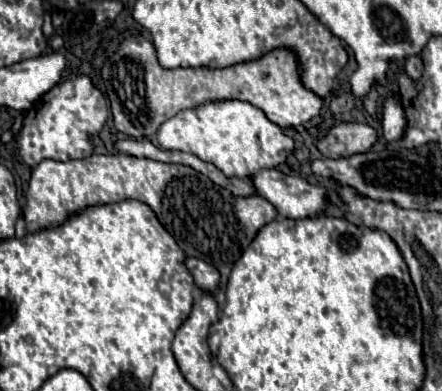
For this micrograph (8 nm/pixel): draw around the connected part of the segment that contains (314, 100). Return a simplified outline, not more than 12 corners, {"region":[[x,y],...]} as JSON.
{"region":[[123,39],[101,67],[117,131],[145,139],[181,109],[247,101],[279,127],[325,103],[285,47],[223,69],[165,69]]}

